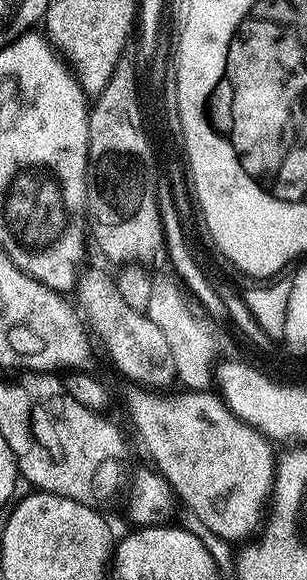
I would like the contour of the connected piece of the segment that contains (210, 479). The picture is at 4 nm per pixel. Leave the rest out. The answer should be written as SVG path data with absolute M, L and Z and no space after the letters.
M186 390L179 399L175 401L159 401L156 396L141 393L141 396L133 403L133 423L137 426L137 431L141 434L141 439L145 442L145 447L149 450L149 455L153 458L152 466L156 468L159 474L169 482L169 486L173 489L173 494L178 500L181 499L187 506L193 510L193 515L210 531L213 535L218 535L221 539L245 539L248 535L253 535L257 531L257 526L261 523L261 518L265 515L265 506L270 506L271 496L275 491L275 480L279 475L279 466L273 460L273 447L274 444L264 436L258 434L253 428L248 427L246 423L242 423L240 419L234 417L225 406L225 402L218 394L212 393L208 390L203 391L190 391Z

